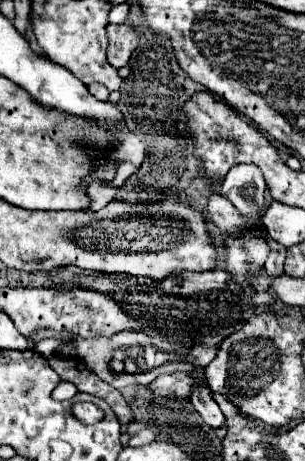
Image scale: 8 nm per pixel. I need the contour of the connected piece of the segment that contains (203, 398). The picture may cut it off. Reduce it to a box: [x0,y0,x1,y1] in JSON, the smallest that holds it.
[190,370,224,428]

